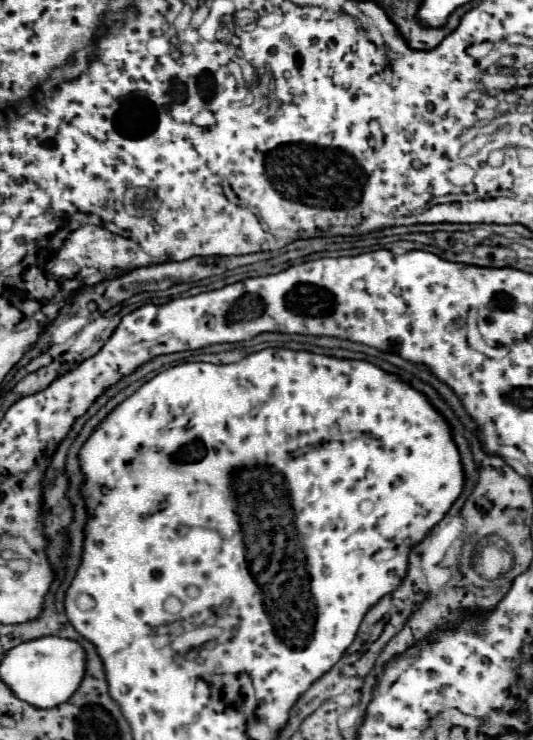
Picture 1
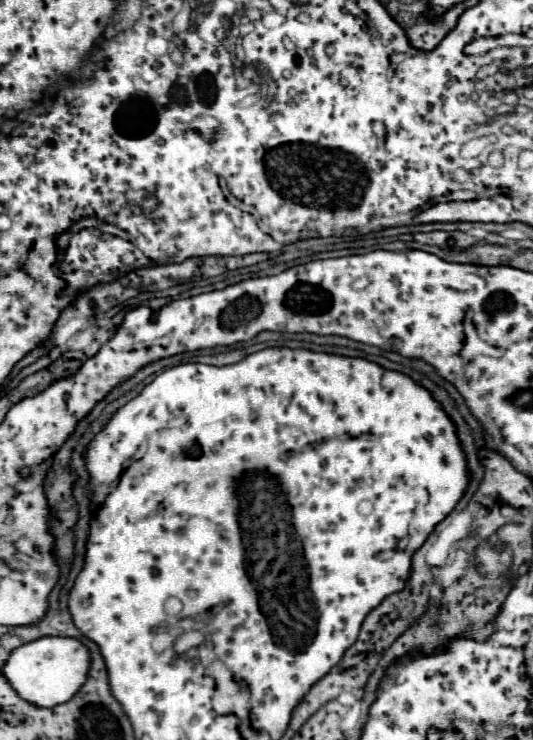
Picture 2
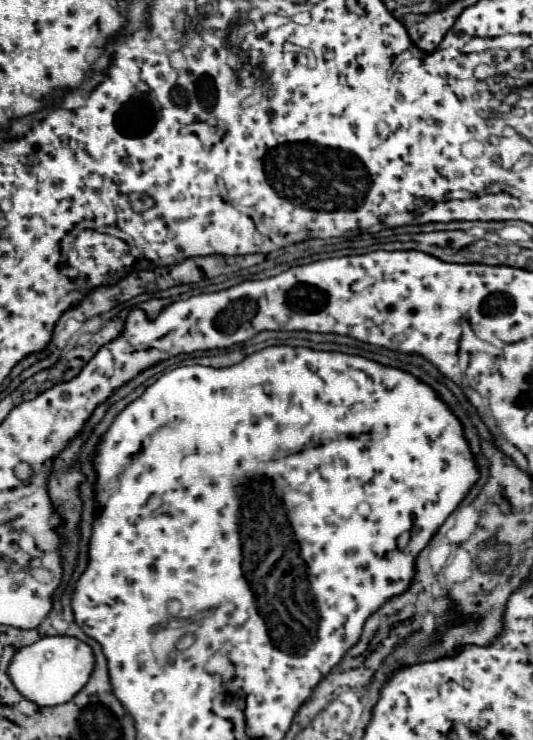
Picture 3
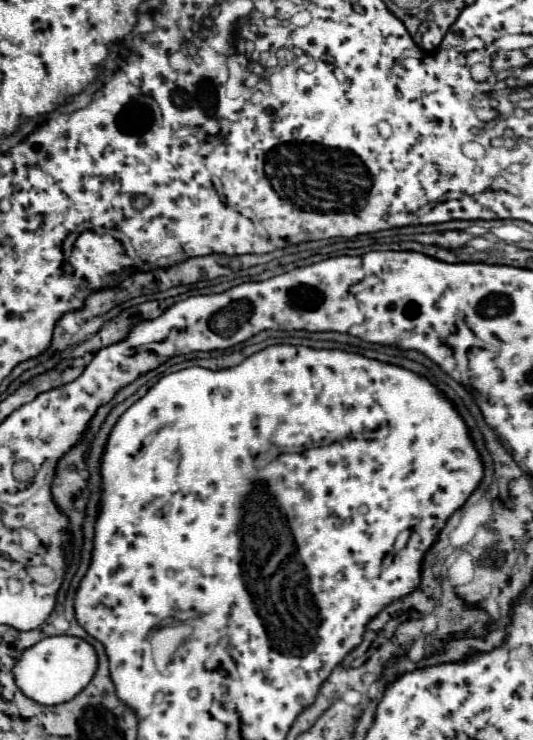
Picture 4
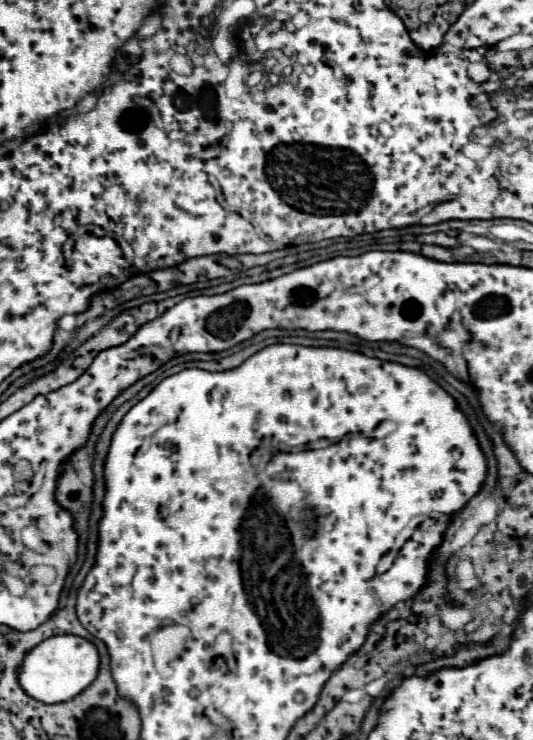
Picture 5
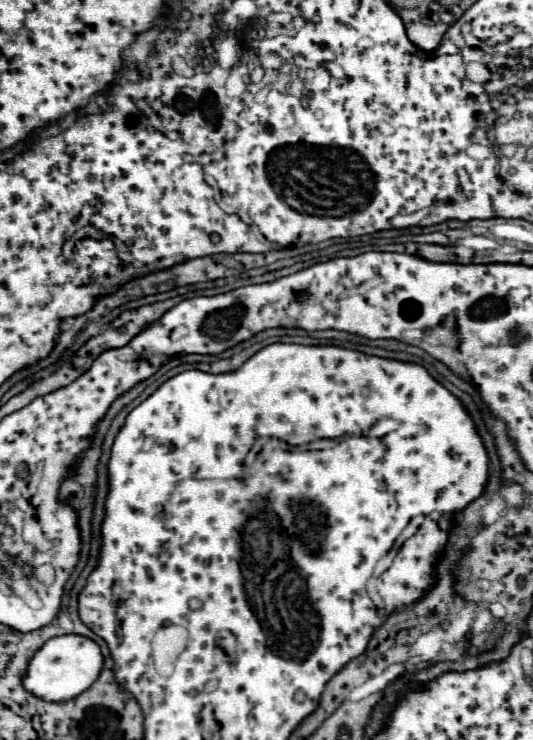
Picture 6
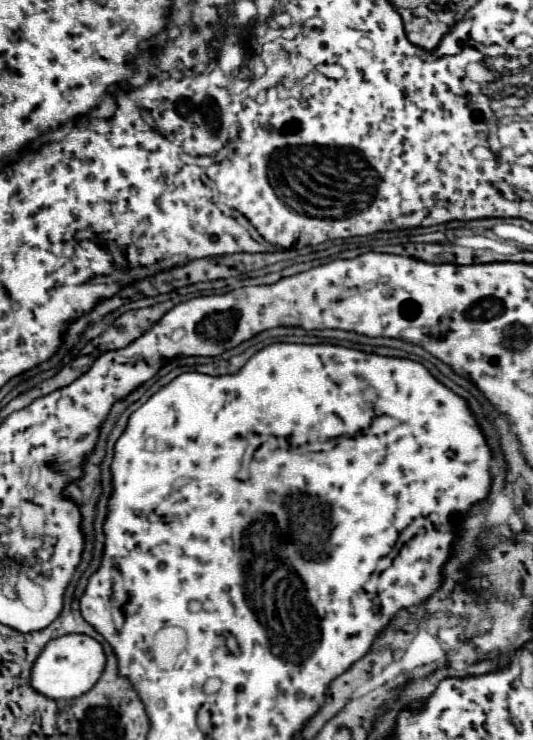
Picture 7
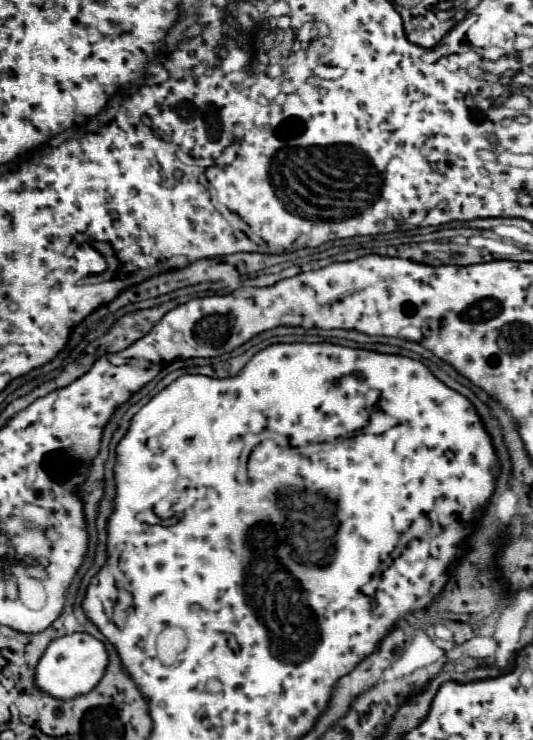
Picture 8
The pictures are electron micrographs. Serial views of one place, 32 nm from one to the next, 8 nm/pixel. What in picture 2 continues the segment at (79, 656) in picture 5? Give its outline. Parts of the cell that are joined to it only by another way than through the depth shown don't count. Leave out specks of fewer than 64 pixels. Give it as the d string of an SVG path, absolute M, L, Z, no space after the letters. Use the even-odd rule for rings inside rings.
M44 636L12 650L8 660L4 662L2 674L22 700L40 708L54 708L58 704L68 702L80 690L88 676L88 668L90 654L82 642L74 638Z

